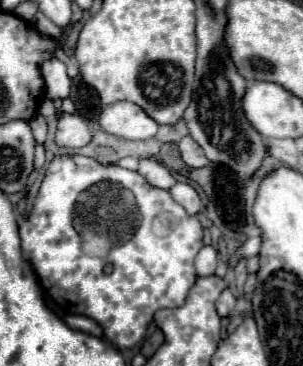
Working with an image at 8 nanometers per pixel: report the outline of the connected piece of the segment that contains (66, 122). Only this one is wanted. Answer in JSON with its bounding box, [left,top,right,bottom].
[55,100,91,148]

